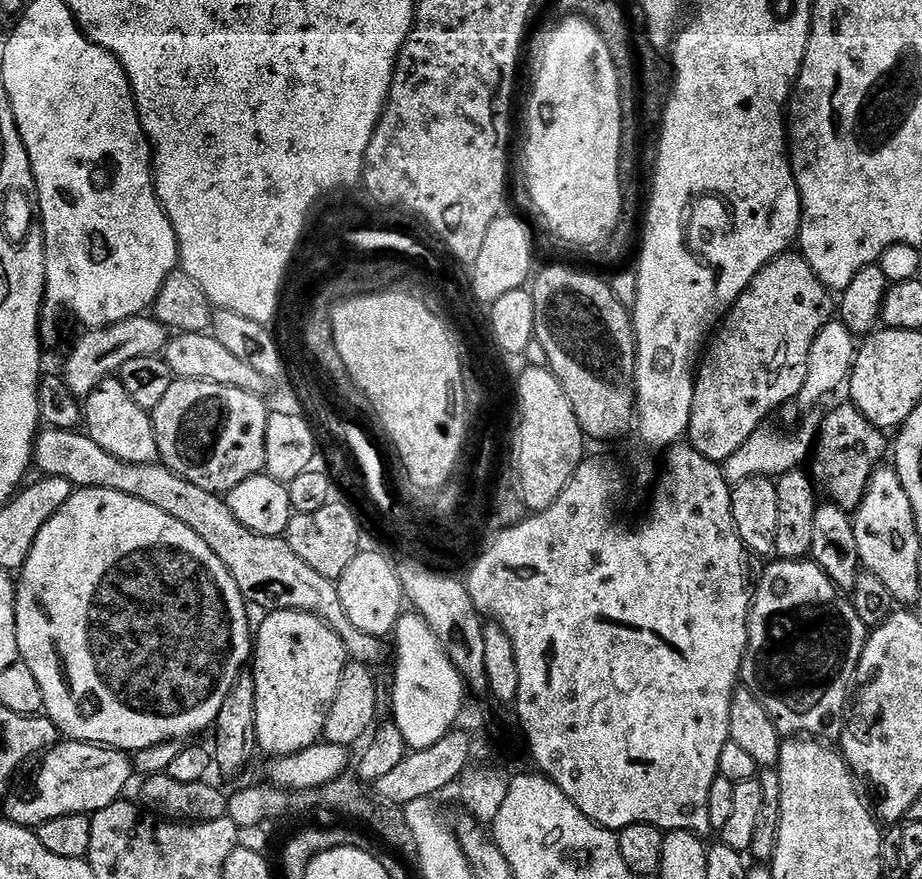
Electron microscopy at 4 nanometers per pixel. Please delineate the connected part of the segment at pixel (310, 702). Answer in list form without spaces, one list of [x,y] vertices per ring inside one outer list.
[[[278,608],[267,615],[254,632],[254,737],[265,757],[294,755],[321,739],[326,713],[338,694],[350,657],[343,638],[313,612]]]

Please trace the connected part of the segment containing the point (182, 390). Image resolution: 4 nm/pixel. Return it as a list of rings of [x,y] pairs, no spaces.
[[[173,379],[170,390],[166,390],[166,398],[162,398],[162,402],[158,402],[158,406],[151,409],[150,412],[152,425],[158,438],[158,450],[160,451],[160,460],[162,461],[163,467],[169,468],[171,472],[181,476],[184,480],[190,481],[191,484],[197,484],[198,487],[204,488],[208,492],[231,494],[246,477],[255,476],[265,471],[266,426],[268,425],[270,408],[267,408],[267,406],[263,404],[264,402],[265,401],[259,396],[255,396],[249,392],[243,392],[240,388],[230,388],[227,384],[215,384],[213,380]]]

